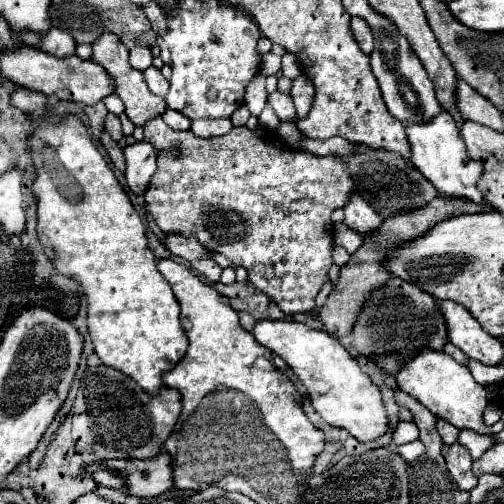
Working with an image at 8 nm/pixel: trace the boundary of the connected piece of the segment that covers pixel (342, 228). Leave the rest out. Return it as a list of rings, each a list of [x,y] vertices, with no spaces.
[[[340,223],[334,231],[334,243],[342,245],[352,255],[362,245],[362,237],[356,237],[354,229],[348,229],[344,223]]]

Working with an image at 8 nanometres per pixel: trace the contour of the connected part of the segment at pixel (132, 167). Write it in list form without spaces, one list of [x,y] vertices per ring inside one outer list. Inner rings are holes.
[[[148,141],[134,143],[134,145],[128,145],[124,149],[124,155],[126,155],[126,181],[128,181],[128,187],[136,195],[144,195],[144,191],[150,183],[150,177],[156,171],[158,153],[160,151]]]

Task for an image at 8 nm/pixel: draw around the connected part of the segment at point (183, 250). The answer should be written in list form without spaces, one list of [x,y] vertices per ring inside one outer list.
[[[168,235],[166,237],[166,247],[174,253],[174,255],[178,255],[178,257],[182,257],[182,259],[186,259],[186,261],[194,261],[194,259],[204,259],[204,257],[208,257],[212,251],[210,249],[204,249],[198,241],[196,241],[196,237],[180,237],[180,235]]]

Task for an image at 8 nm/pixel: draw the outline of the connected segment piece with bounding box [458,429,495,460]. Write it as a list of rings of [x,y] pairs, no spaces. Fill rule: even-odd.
[[[470,429],[460,430],[458,442],[466,446],[473,460],[480,458],[495,444],[492,435],[480,435]]]

